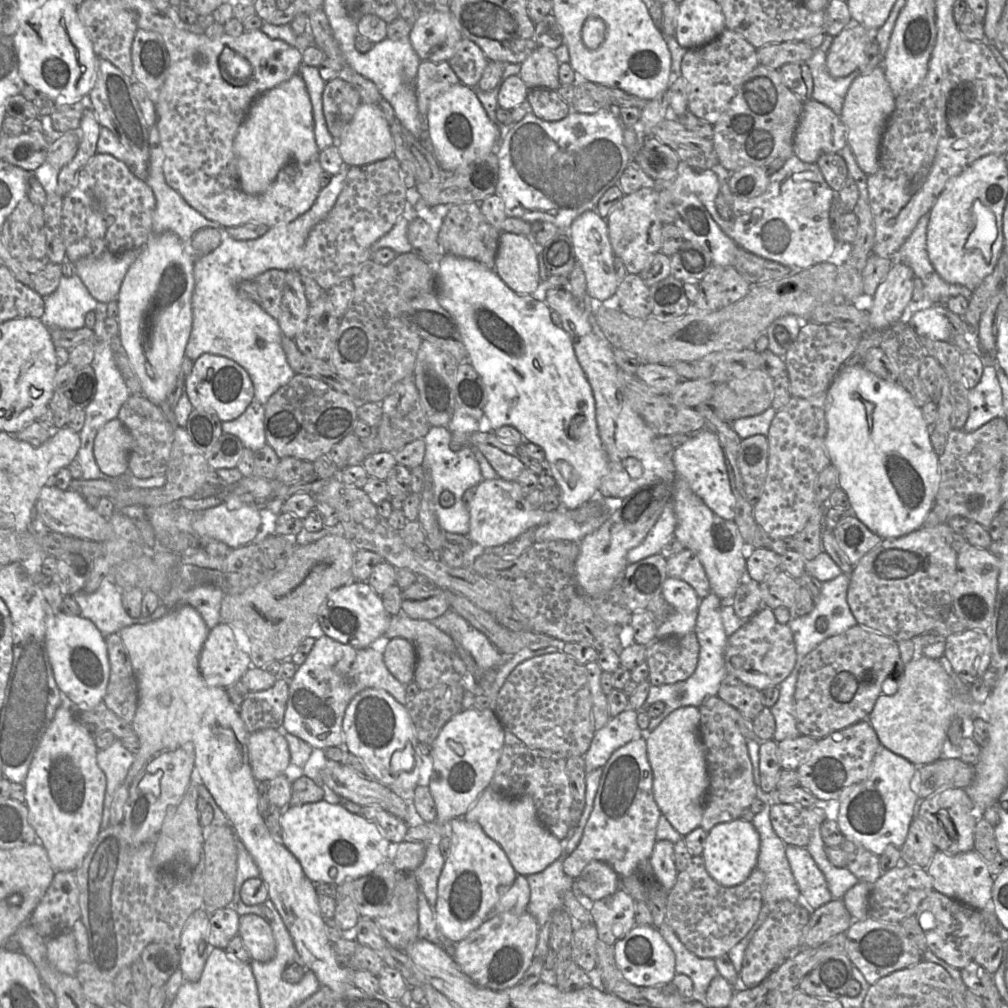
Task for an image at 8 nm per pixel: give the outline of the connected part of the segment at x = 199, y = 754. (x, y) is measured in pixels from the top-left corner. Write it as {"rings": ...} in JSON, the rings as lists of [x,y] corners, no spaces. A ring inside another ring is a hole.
{"rings":[[[184,605],[180,606],[176,609],[170,610],[166,615],[162,616],[161,618],[154,620],[149,623],[145,624],[135,624],[131,625],[128,627],[124,627],[121,630],[117,632],[125,646],[125,648],[128,651],[131,665],[135,674],[135,678],[138,683],[138,705],[137,705],[137,710],[135,713],[135,716],[132,721],[132,727],[133,730],[136,734],[136,736],[139,739],[139,749],[138,752],[134,756],[134,761],[132,765],[130,766],[128,773],[125,777],[124,784],[126,784],[128,787],[131,786],[133,780],[136,778],[136,776],[145,768],[145,766],[158,754],[164,752],[164,751],[173,751],[183,745],[186,742],[192,742],[194,745],[194,750],[195,750],[195,762],[194,766],[198,770],[199,775],[203,781],[203,784],[206,786],[206,788],[209,790],[211,793],[213,799],[215,800],[216,804],[220,807],[222,812],[226,815],[228,820],[230,821],[231,826],[234,829],[235,835],[241,840],[243,843],[244,847],[246,850],[249,852],[251,857],[253,858],[254,862],[259,868],[260,871],[260,877],[264,880],[268,887],[268,897],[271,899],[273,904],[275,905],[278,913],[280,914],[285,926],[287,927],[289,934],[291,935],[295,948],[300,956],[300,958],[304,962],[304,967],[307,969],[310,969],[314,972],[314,974],[317,977],[318,982],[320,983],[321,986],[326,986],[329,987],[332,991],[335,993],[345,993],[349,988],[355,987],[353,985],[353,975],[355,973],[355,969],[351,968],[349,966],[348,958],[339,956],[332,948],[332,943],[329,942],[326,931],[325,931],[325,919],[321,916],[319,904],[318,904],[318,898],[317,898],[317,892],[315,888],[315,884],[310,881],[307,876],[305,875],[301,864],[297,860],[297,858],[282,844],[282,843],[277,843],[271,836],[270,831],[267,829],[264,823],[264,819],[262,815],[260,815],[259,810],[258,810],[258,794],[256,790],[256,783],[255,779],[253,777],[250,763],[249,763],[249,756],[248,756],[248,744],[247,744],[247,738],[248,738],[248,731],[246,730],[246,727],[240,718],[238,711],[232,706],[231,702],[229,701],[229,698],[226,694],[225,688],[226,687],[210,687],[208,686],[205,681],[203,676],[201,675],[200,669],[199,669],[199,656],[201,653],[201,650],[203,648],[203,645],[207,639],[209,629],[206,626],[203,618],[201,615],[191,606],[189,605]],[[162,694],[169,694],[171,697],[171,701],[168,705],[163,705],[160,703],[159,698]],[[214,726],[221,726],[223,728],[226,728],[230,730],[231,737],[228,735],[214,735],[212,732],[212,727]]]}

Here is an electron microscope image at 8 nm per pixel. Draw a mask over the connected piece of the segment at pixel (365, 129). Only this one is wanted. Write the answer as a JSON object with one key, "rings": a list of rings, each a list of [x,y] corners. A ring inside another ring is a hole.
{"rings":[[[361,104],[337,141],[348,167],[364,166],[393,156],[390,124],[377,105]]]}

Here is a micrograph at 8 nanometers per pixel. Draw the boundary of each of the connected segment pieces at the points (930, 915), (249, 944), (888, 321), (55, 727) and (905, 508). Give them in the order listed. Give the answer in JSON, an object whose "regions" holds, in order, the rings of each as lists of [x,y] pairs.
{"regions":[[[[933,889],[921,902],[916,917],[921,929],[925,932],[928,949],[938,958],[959,970],[972,961],[985,932],[980,910],[951,899]]],[[[255,914],[239,917],[238,935],[253,960],[268,962],[276,954],[276,943],[270,924]]],[[[893,263],[870,301],[870,329],[885,330],[900,321],[905,308],[912,300],[914,277],[909,266]]],[[[63,697],[63,703],[56,709],[34,753],[24,782],[28,821],[37,835],[38,842],[46,850],[55,872],[75,871],[100,832],[106,776],[97,764],[98,749],[94,737],[95,735],[76,719],[73,706]]],[[[861,362],[847,363],[837,373],[827,389],[826,423],[827,432],[825,444],[831,464],[838,471],[838,486],[847,494],[852,511],[867,528],[877,534],[881,539],[897,538],[920,529],[935,504],[935,497],[941,479],[939,469],[939,456],[935,453],[930,440],[930,426],[923,418],[922,410],[912,399],[909,392],[898,382],[884,380],[866,370]]]]}

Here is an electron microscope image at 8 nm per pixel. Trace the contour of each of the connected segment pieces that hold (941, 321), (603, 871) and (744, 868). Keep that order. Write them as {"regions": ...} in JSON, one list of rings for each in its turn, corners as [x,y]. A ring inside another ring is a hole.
{"regions":[[[[935,307],[916,311],[909,322],[919,337],[937,341],[951,341],[953,328],[949,319]]],[[[597,860],[589,862],[576,881],[581,893],[591,902],[612,895],[620,888],[620,877],[613,868]]],[[[736,819],[717,824],[708,832],[701,856],[707,872],[718,884],[733,887],[745,882],[757,867],[759,848],[759,833],[751,821]]]]}

